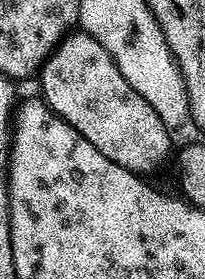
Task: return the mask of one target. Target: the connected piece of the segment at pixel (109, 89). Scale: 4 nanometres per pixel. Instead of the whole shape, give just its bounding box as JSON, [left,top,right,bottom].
[39,33,170,173]

